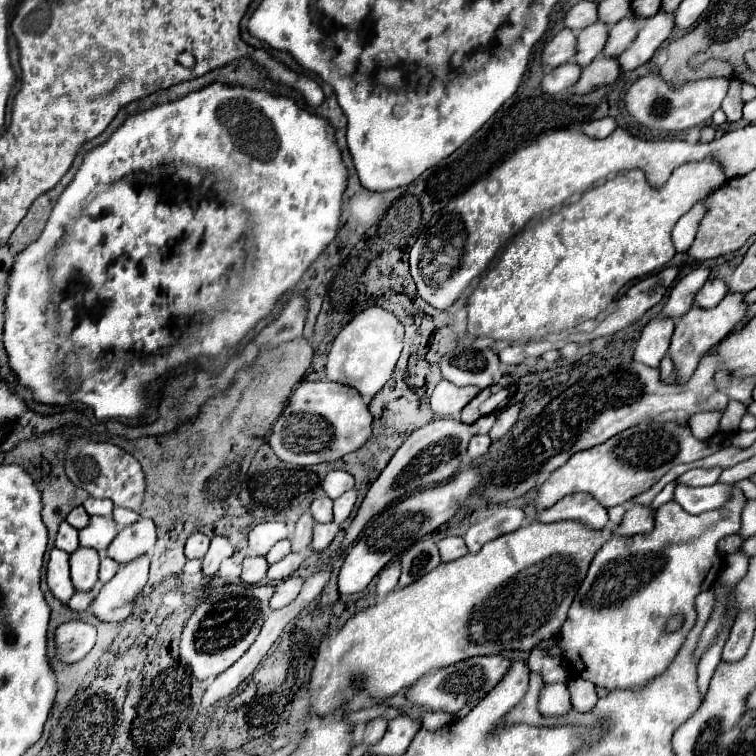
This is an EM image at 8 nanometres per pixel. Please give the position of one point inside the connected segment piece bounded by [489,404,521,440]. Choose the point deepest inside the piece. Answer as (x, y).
(505, 420)

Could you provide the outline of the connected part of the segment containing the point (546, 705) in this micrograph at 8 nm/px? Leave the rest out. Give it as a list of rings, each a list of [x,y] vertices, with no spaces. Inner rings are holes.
[[[551,684],[541,692],[539,710],[543,716],[567,714],[571,708],[573,706],[571,706],[571,698],[569,698],[569,688],[565,684]]]

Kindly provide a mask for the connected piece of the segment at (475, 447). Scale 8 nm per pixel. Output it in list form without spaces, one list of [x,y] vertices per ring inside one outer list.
[[[477,434],[469,442],[469,456],[479,458],[489,450],[489,436],[487,434]]]

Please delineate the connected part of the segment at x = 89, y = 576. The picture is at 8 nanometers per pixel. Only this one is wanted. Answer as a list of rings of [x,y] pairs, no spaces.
[[[79,548],[71,554],[71,580],[75,590],[89,592],[97,584],[99,554],[93,548]]]

